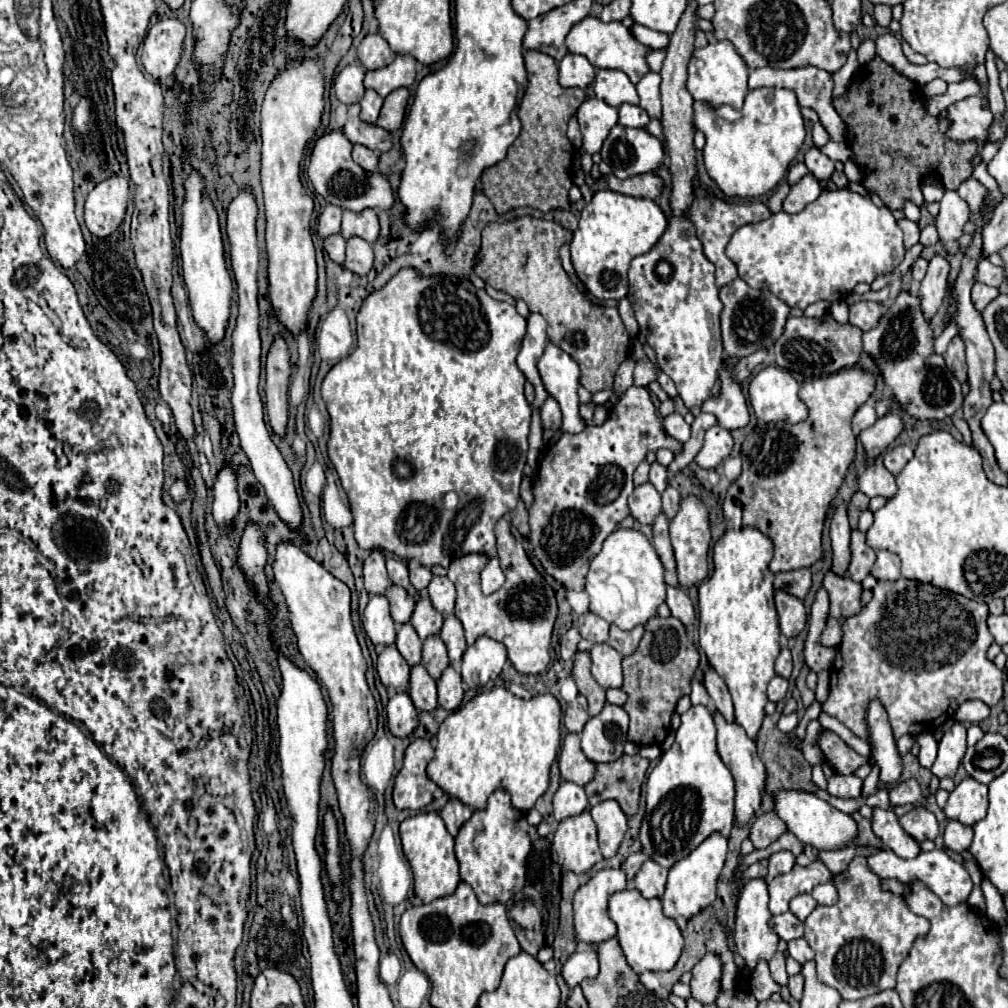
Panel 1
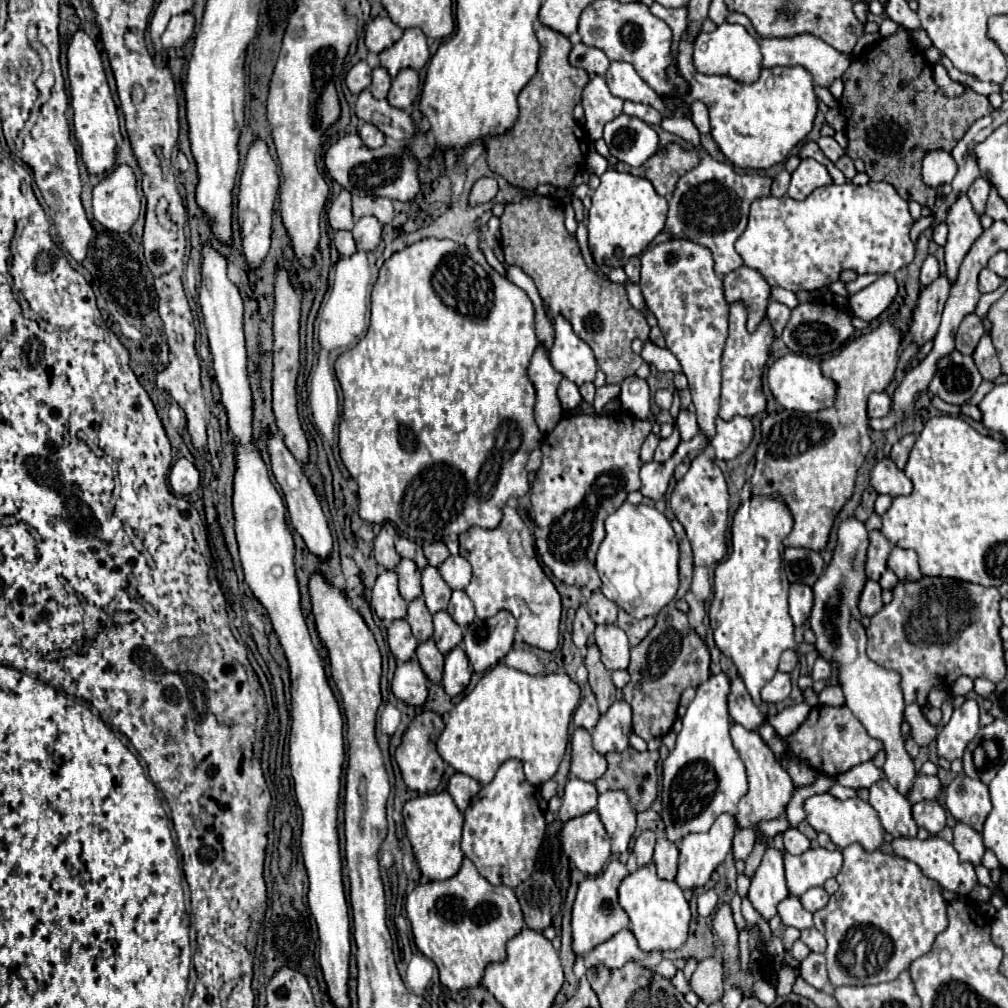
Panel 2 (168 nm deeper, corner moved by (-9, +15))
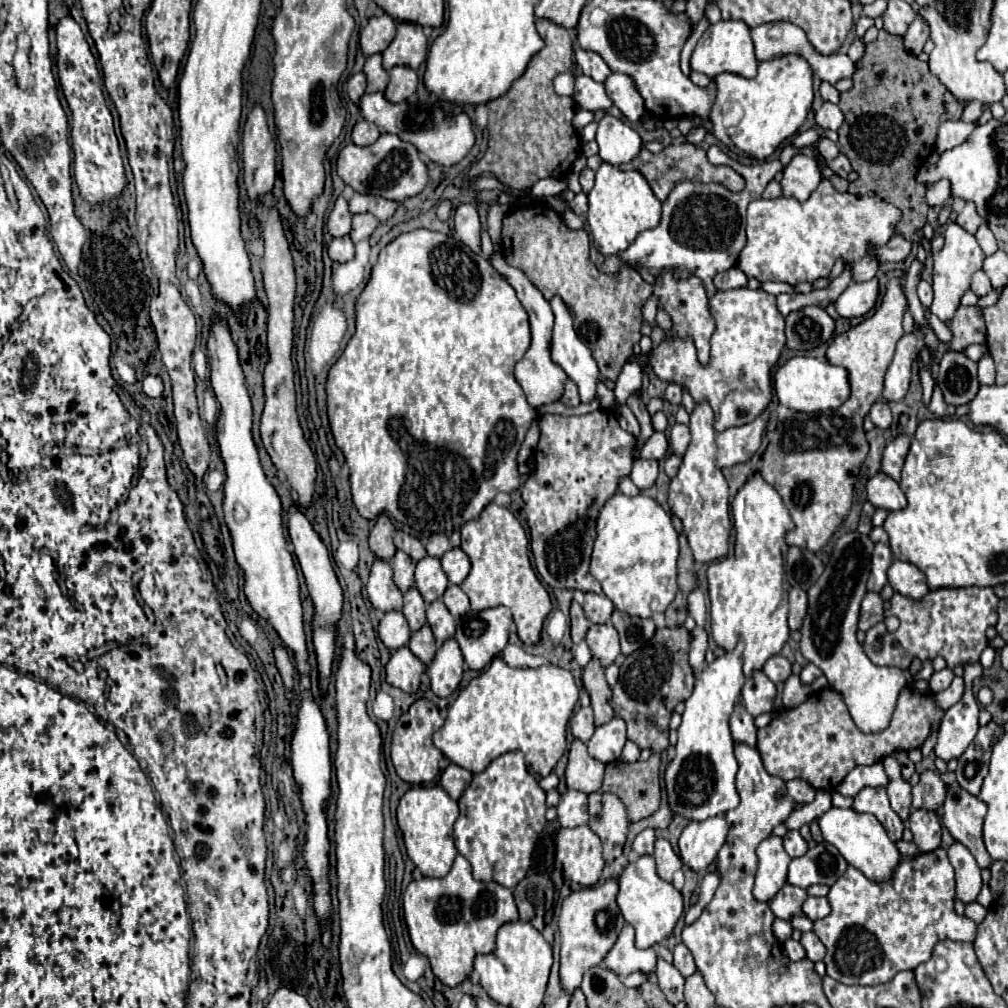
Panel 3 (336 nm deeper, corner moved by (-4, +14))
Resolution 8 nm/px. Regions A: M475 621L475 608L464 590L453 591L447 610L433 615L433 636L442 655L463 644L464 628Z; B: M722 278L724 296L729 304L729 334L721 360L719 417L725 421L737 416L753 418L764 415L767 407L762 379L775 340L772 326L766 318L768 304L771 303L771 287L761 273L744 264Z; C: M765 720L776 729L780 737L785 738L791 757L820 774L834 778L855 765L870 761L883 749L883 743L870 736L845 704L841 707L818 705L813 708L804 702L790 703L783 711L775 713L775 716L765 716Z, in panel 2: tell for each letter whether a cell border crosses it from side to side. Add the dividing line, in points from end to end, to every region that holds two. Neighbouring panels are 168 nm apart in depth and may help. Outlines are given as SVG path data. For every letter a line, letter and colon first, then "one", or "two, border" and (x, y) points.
A: two, border (447, 610), (447, 614), (463, 629)
B: two, border (729, 304), (740, 302), (743, 305), (746, 311), (745, 328), (750, 332), (765, 318)
C: two, border (813, 708), (797, 728), (785, 738)

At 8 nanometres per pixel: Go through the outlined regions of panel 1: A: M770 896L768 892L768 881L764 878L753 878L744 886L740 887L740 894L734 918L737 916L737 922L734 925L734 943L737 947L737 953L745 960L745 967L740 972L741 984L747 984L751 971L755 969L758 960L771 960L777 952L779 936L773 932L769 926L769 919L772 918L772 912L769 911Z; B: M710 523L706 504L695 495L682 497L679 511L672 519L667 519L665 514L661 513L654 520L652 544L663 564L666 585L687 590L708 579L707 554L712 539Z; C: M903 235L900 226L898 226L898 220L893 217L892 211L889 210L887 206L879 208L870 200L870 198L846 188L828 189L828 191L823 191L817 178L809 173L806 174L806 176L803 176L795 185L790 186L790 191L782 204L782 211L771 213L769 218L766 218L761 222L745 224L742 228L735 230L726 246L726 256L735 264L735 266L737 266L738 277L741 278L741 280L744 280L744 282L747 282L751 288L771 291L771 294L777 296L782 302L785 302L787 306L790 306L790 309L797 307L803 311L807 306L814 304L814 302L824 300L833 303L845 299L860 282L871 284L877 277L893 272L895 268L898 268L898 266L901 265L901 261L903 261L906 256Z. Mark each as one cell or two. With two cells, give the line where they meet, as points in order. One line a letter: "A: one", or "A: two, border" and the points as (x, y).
A: one
B: two, border (670, 519), (668, 524), (669, 539), (675, 558), (677, 581), (680, 586)
C: two, border (824, 191), (796, 213), (782, 211)

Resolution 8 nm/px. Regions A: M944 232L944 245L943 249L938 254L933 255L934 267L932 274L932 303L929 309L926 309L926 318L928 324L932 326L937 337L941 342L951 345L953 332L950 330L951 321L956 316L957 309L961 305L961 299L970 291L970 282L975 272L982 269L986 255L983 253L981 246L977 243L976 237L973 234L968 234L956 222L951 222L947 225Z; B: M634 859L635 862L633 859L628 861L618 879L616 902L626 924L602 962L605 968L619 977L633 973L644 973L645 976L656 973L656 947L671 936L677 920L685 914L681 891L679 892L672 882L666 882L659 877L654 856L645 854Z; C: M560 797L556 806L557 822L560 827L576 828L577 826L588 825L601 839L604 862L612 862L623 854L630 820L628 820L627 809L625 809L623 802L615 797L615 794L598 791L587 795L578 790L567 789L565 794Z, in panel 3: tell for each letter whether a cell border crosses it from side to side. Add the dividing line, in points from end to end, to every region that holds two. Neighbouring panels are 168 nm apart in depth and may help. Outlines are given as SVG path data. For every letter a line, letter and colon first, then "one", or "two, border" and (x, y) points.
A: two, border (928, 309), (933, 316), (949, 325)
B: two, border (626, 924), (633, 928), (633, 942), (636, 947), (655, 948)
C: two, border (588, 795), (587, 810), (588, 824)

